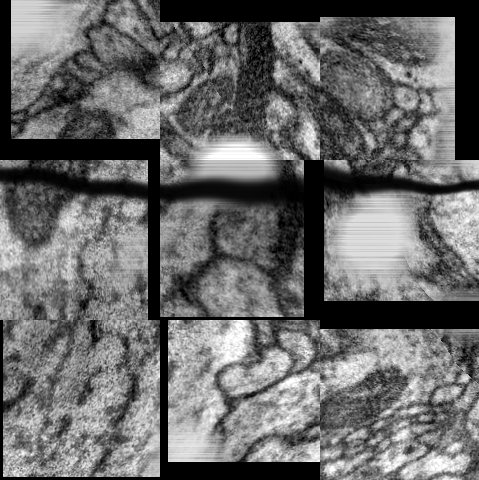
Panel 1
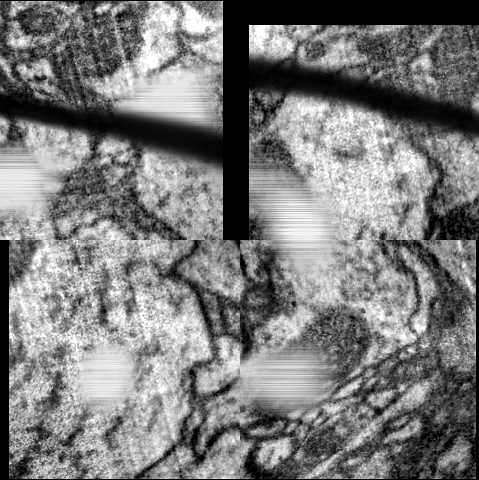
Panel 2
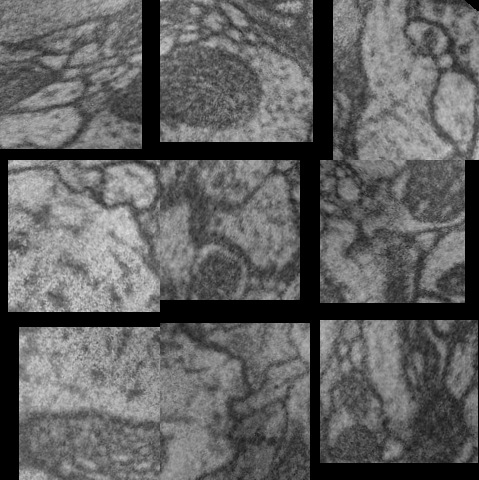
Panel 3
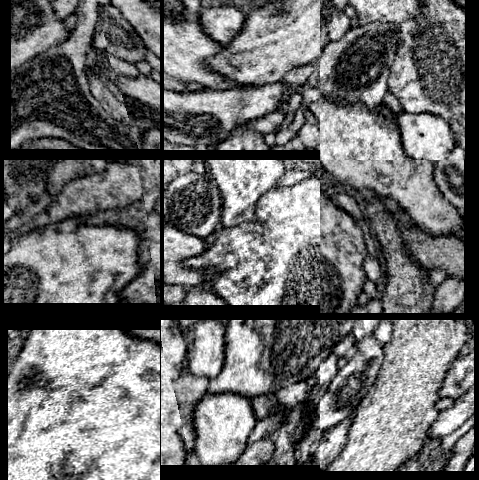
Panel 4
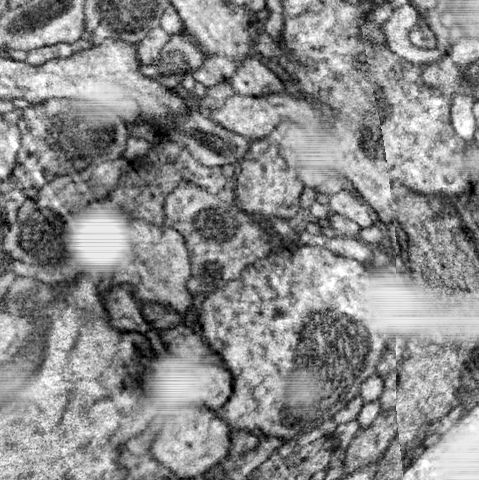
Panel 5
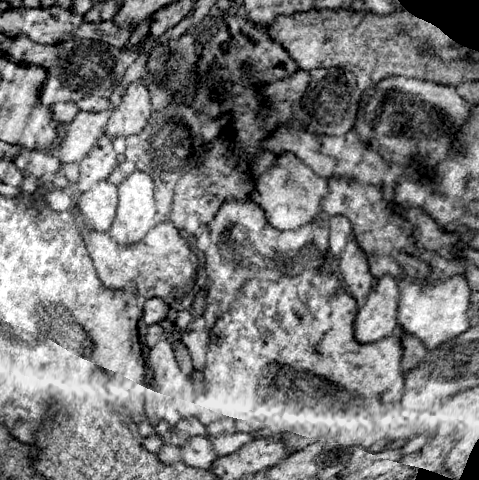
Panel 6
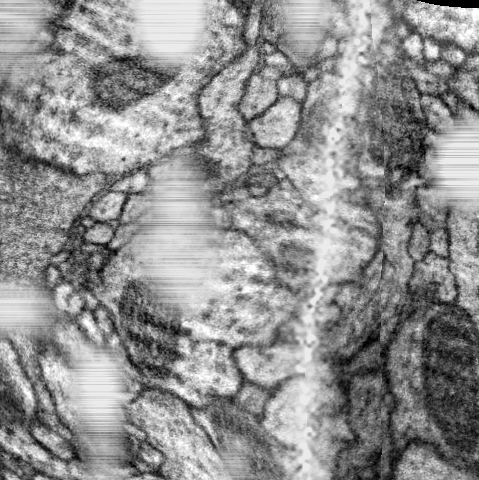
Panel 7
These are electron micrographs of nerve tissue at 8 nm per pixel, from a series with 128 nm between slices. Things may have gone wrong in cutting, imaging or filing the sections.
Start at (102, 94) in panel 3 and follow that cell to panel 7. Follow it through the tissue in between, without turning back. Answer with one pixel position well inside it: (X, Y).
(250, 398)

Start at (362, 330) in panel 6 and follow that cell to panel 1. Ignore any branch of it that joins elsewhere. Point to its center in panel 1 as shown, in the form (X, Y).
(242, 381)

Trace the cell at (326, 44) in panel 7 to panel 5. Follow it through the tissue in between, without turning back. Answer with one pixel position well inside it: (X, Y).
(215, 69)

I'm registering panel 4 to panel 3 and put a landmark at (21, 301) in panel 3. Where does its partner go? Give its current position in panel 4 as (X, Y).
(46, 457)

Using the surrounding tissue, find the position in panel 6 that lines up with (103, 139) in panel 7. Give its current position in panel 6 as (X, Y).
(98, 356)

